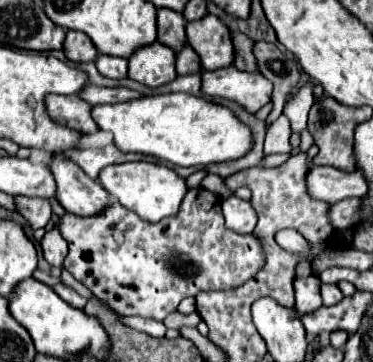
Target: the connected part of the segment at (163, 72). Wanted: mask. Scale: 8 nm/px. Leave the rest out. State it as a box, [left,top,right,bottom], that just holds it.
[128,42,176,88]

